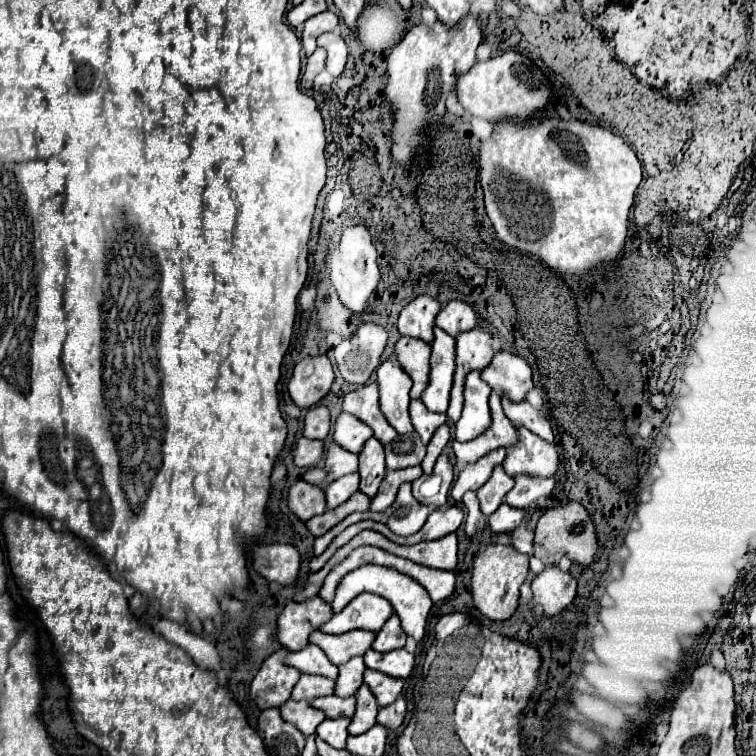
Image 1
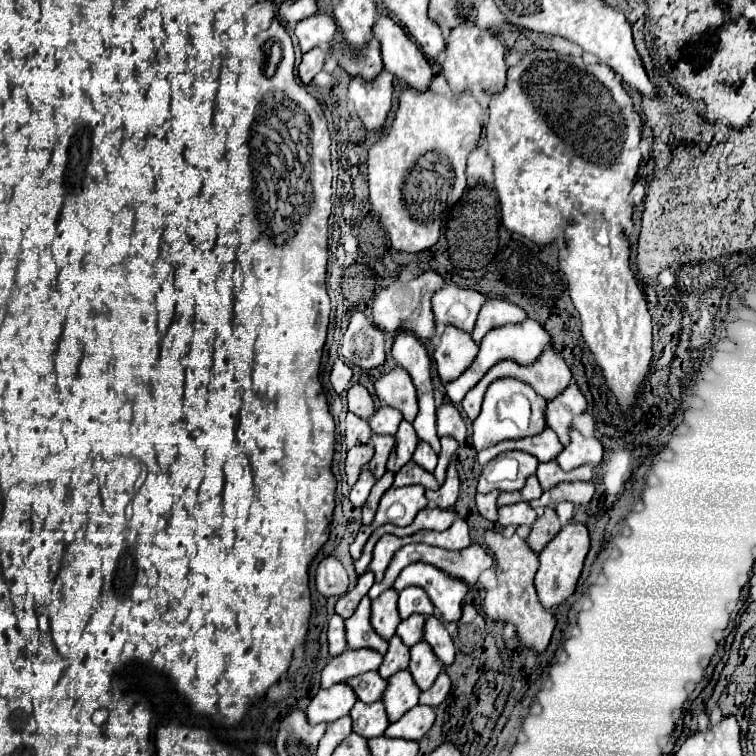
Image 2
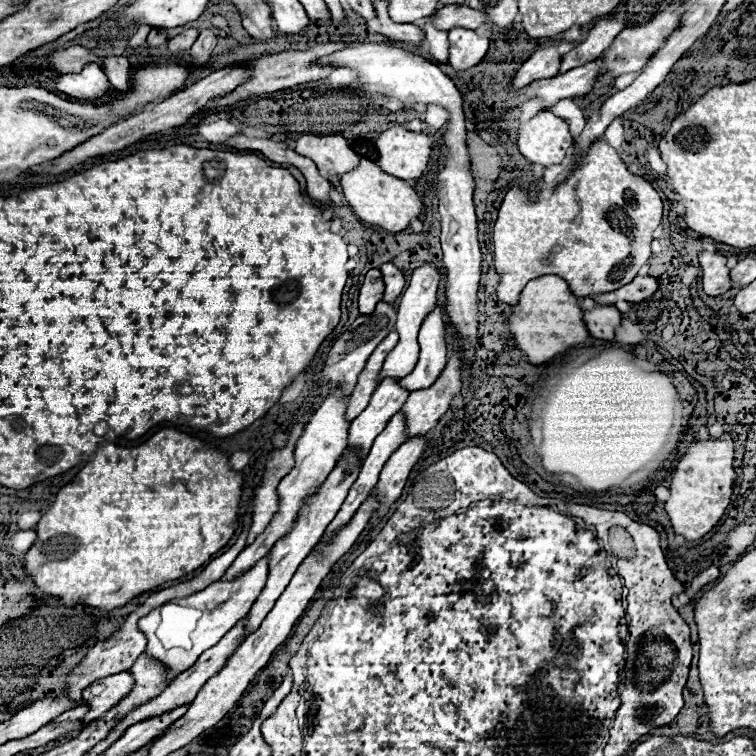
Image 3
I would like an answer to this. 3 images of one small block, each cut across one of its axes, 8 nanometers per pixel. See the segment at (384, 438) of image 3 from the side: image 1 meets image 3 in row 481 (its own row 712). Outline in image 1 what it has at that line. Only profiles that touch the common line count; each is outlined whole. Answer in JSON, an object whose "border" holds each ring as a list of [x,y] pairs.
{"border":[[[360,686],[356,692],[358,704],[356,704],[356,714],[352,716],[352,724],[348,728],[350,734],[362,734],[364,730],[370,730],[376,724],[376,714],[378,714],[378,702],[372,690],[368,686]]]}

